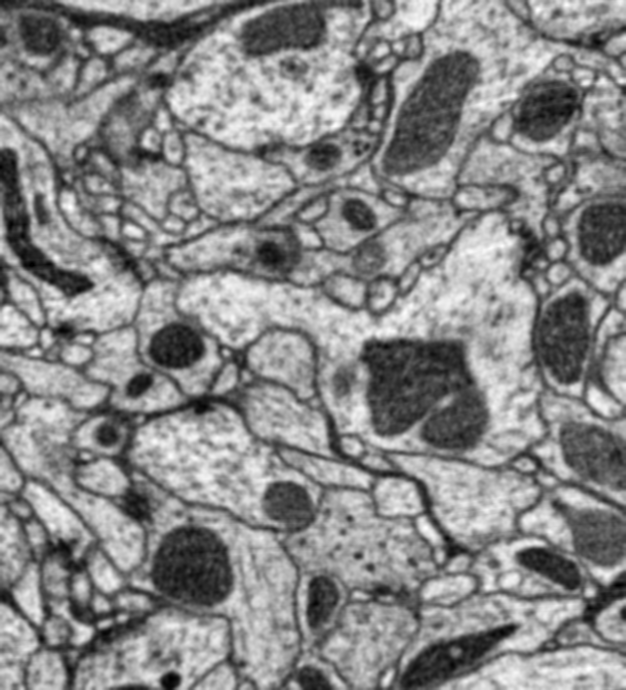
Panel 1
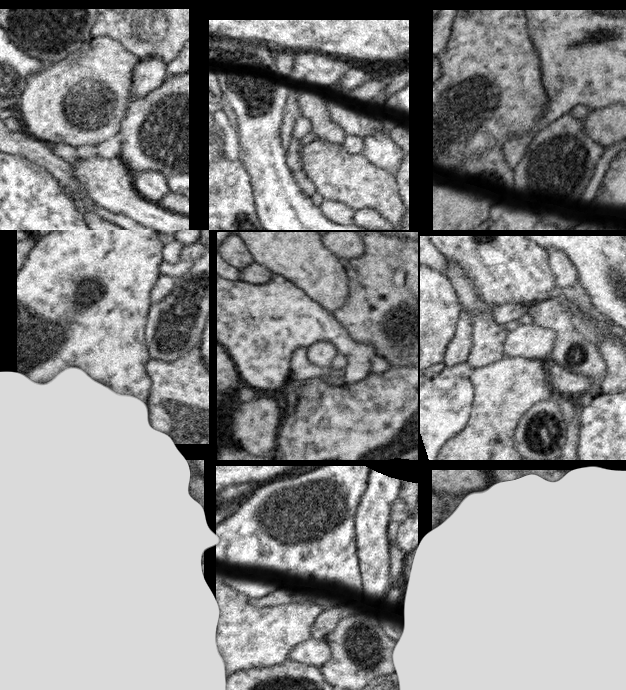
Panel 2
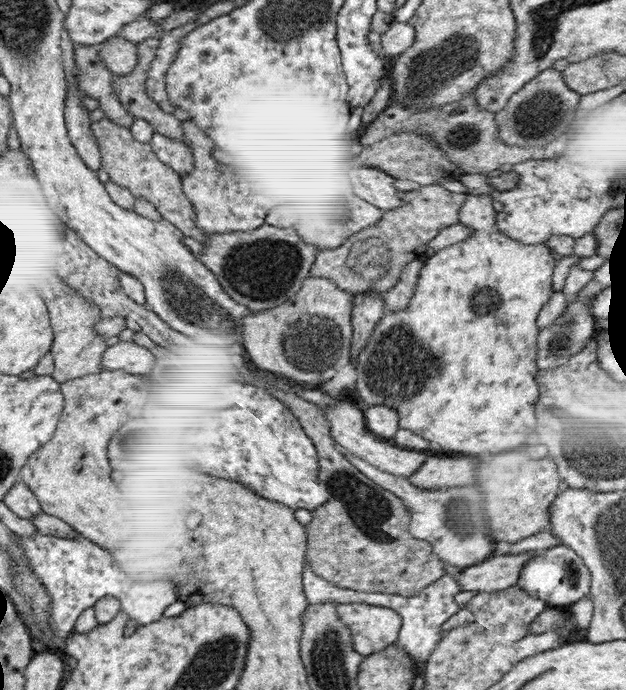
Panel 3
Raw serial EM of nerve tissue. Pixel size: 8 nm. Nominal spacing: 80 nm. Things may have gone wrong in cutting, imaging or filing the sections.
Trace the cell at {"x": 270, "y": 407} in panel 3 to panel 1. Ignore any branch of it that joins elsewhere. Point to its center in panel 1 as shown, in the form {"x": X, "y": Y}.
{"x": 206, "y": 456}

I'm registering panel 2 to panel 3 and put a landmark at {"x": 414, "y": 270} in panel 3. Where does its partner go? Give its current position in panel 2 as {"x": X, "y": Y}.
{"x": 24, "y": 252}

